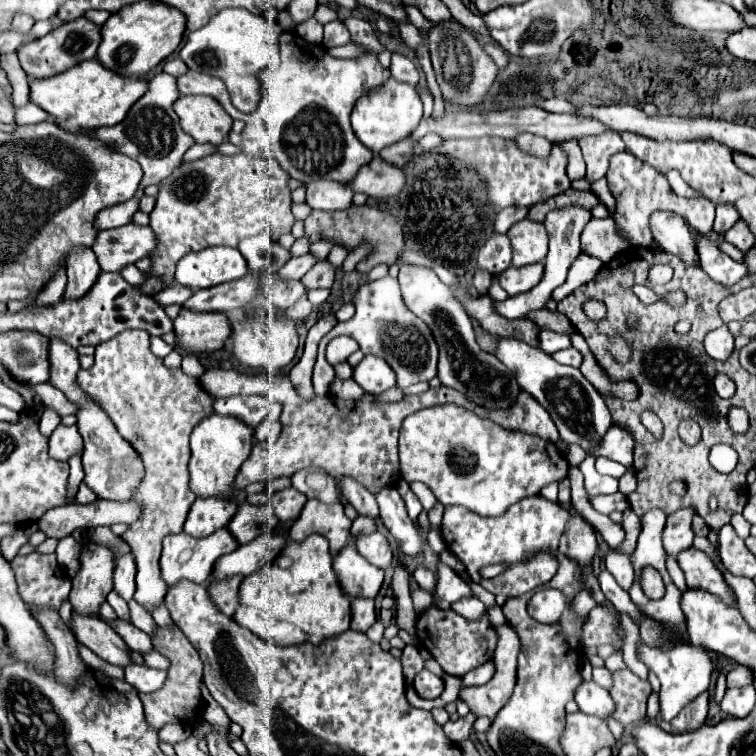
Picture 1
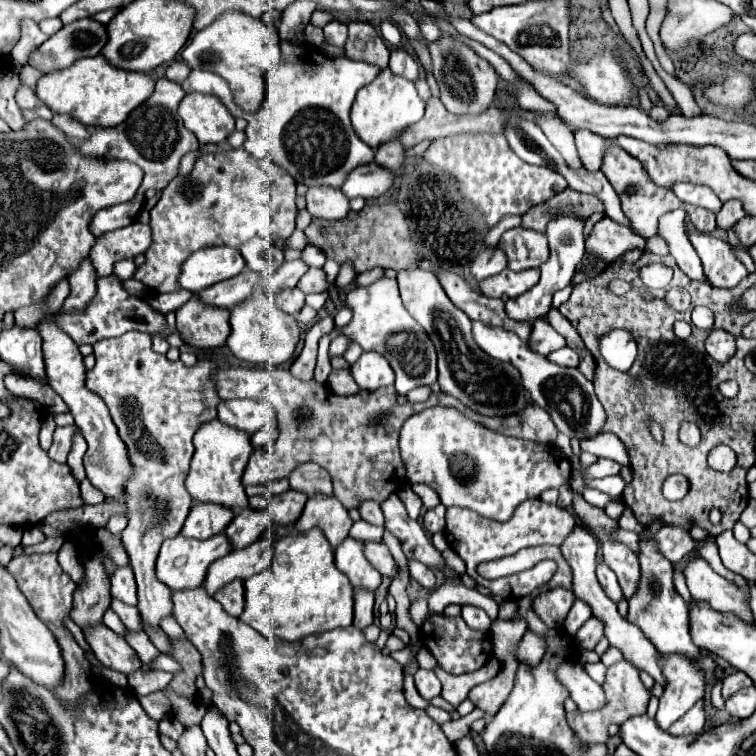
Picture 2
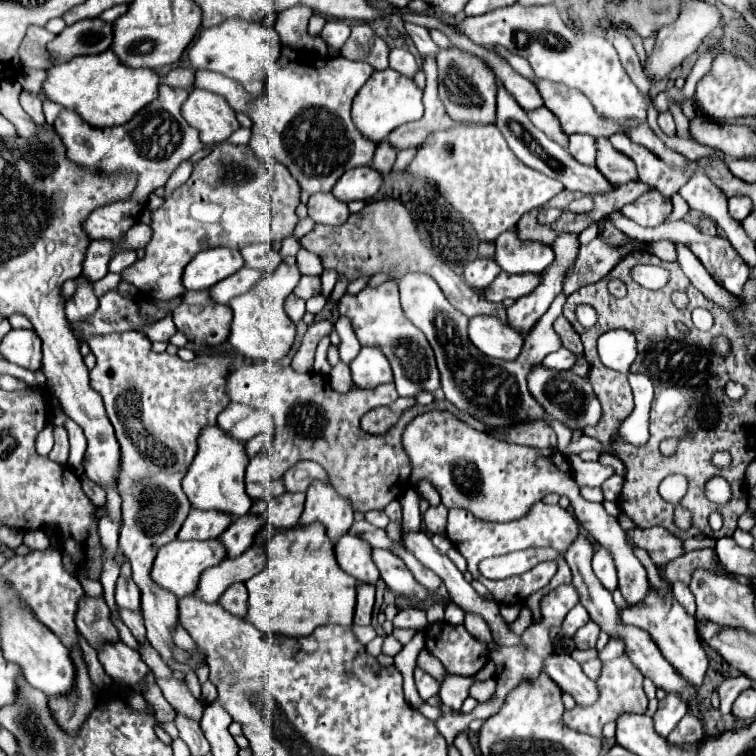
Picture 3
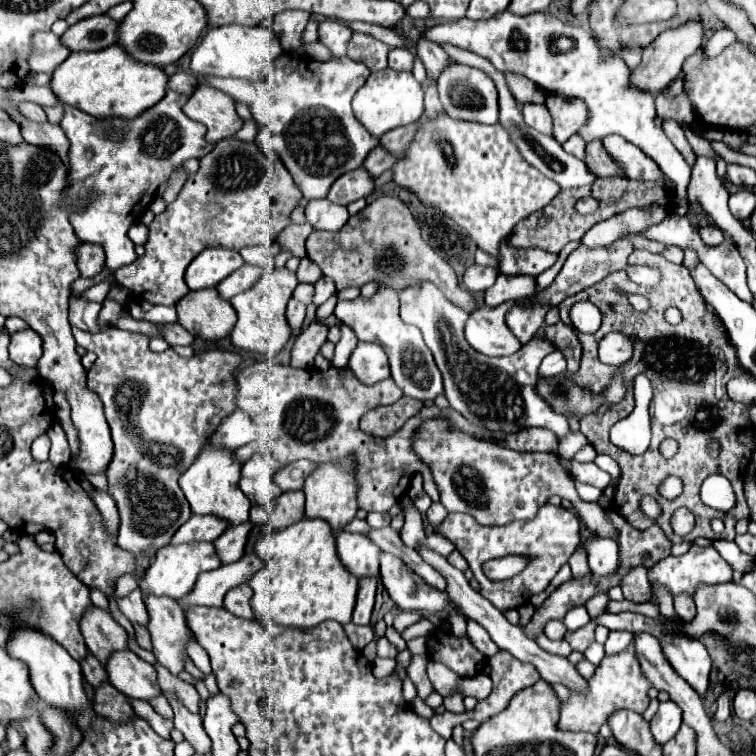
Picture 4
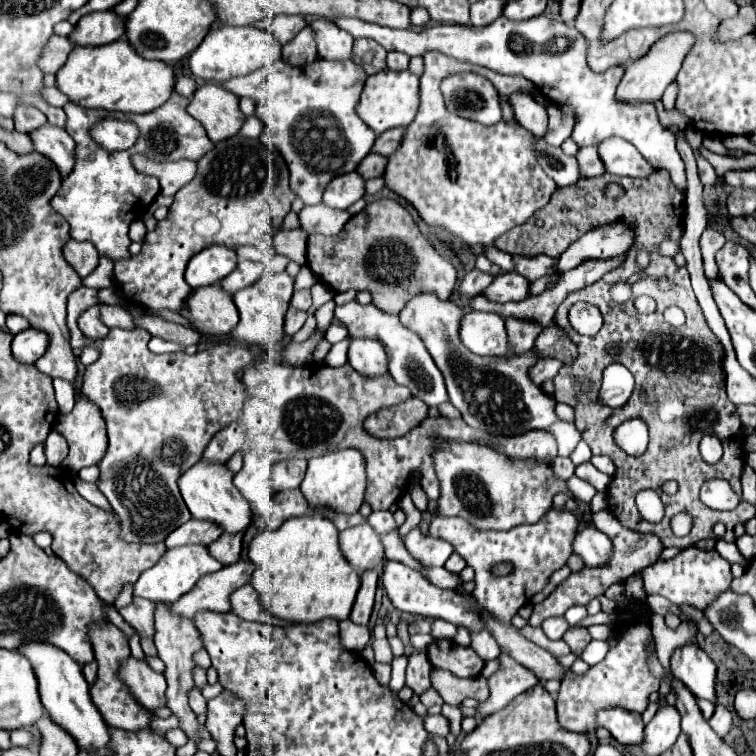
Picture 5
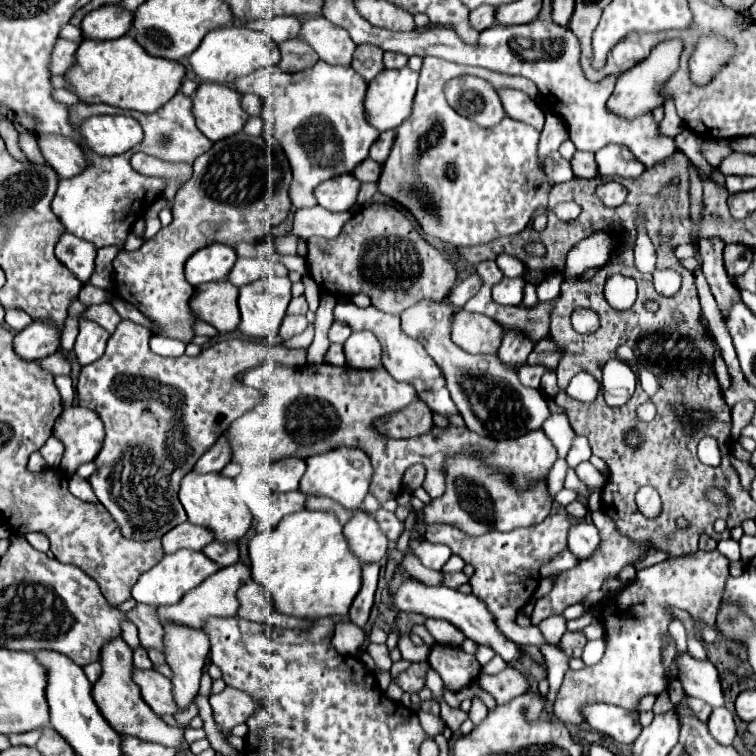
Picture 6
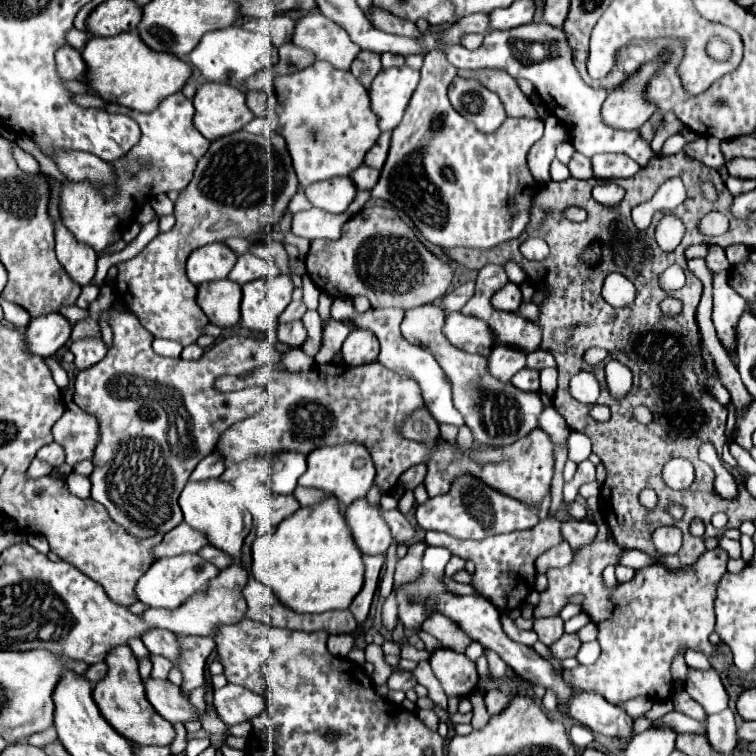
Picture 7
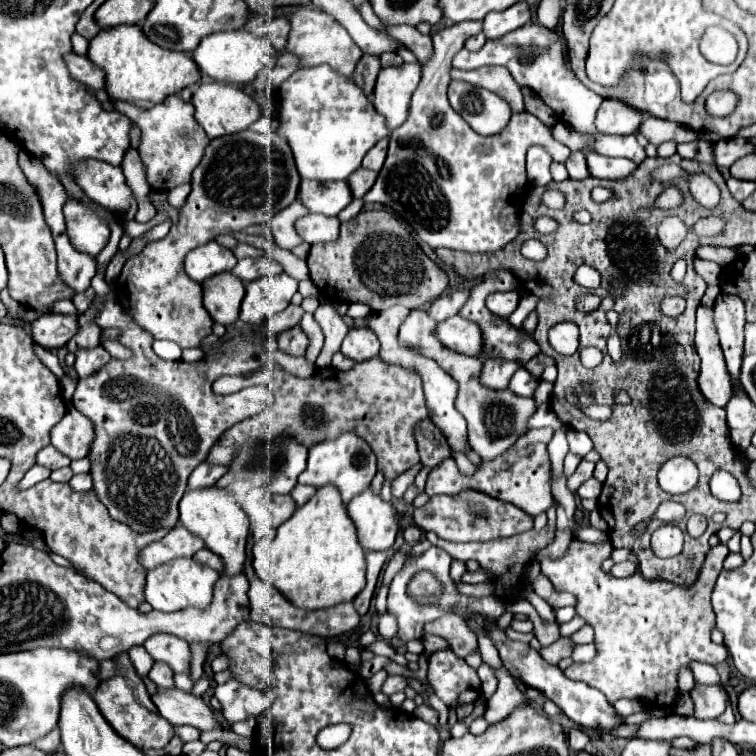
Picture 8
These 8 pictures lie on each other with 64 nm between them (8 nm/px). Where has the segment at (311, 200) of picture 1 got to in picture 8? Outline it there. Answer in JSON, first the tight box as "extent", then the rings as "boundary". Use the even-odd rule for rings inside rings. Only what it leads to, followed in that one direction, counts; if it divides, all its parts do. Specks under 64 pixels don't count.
{"extent":[296,214,340,242],"boundary":[[[306,214],[296,220],[296,232],[308,242],[332,242],[338,238],[340,220],[338,216],[320,216],[320,214]]]}

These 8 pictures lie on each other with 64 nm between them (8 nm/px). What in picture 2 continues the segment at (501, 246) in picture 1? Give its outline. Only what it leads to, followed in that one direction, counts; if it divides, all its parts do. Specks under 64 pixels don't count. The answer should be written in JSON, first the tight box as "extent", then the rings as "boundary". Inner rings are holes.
{"extent":[472,246,508,280],"boundary":[[[494,246],[494,248],[484,248],[474,264],[472,264],[472,276],[474,280],[484,280],[488,276],[494,276],[498,272],[502,272],[506,268],[508,260],[506,260],[506,252],[500,248],[500,246]]]}

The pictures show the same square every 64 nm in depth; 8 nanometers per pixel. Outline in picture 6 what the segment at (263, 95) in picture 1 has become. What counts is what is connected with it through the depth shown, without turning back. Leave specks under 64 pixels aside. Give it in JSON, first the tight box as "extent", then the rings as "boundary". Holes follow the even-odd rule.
{"extent":[234,60,380,208],"boundary":[[[322,60],[302,72],[282,72],[278,66],[268,66],[234,84],[240,94],[258,94],[264,102],[272,90],[274,138],[284,148],[292,168],[290,198],[296,208],[314,206],[314,188],[324,180],[352,172],[368,156],[370,146],[380,134],[366,122],[366,80],[352,66],[332,66]]]}

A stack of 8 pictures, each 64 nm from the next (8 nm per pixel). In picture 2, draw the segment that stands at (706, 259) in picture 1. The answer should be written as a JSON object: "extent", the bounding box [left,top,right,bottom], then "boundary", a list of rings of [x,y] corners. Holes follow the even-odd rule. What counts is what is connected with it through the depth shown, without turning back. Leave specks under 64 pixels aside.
{"extent":[690,230,748,288],"boundary":[[[698,230],[690,232],[690,242],[694,244],[706,278],[718,286],[718,288],[734,288],[740,280],[748,276],[748,270],[742,266],[742,262],[734,256],[728,242],[702,234]]]}

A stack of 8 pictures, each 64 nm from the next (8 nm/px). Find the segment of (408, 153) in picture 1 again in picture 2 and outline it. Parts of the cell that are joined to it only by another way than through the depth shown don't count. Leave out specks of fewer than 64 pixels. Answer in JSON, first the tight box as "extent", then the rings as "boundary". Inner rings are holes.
{"extent":[376,140,404,170],"boundary":[[[398,140],[386,142],[376,150],[376,162],[390,170],[398,170],[404,164],[404,146]]]}

